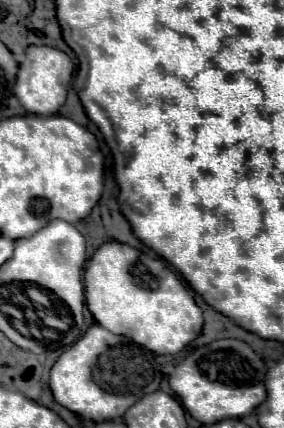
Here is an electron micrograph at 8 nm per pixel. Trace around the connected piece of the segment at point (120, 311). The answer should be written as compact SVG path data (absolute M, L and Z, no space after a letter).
M118 241L104 243L86 265L84 287L86 287L86 305L94 315L94 319L104 329L116 335L124 335L158 355L178 353L190 341L194 341L202 331L202 311L194 303L192 295L182 285L182 281L174 275L174 271L168 269L168 265L162 259L152 259L130 245L124 245Z

